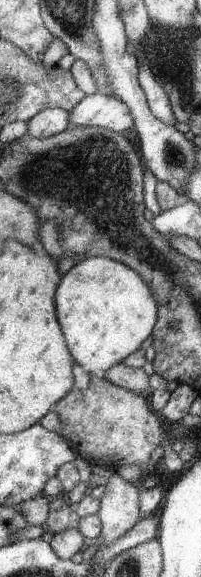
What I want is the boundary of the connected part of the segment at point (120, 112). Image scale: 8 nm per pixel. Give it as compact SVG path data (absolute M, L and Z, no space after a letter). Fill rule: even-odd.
M91 94L81 98L73 110L67 112L69 128L105 128L115 134L131 134L133 118L123 102L103 94Z

